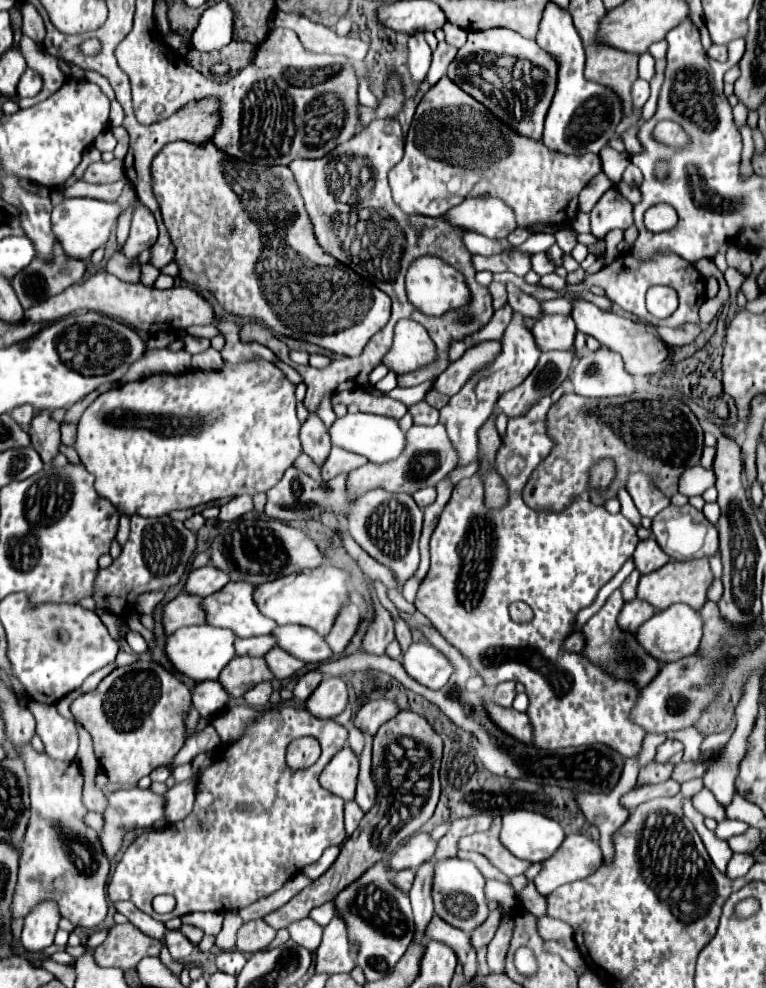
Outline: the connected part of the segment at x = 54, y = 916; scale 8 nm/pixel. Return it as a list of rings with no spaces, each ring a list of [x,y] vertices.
[[[42,902],[26,916],[20,944],[30,954],[42,952],[44,948],[48,948],[54,942],[54,934],[58,930],[58,920],[60,920],[60,914],[56,912],[56,904]]]

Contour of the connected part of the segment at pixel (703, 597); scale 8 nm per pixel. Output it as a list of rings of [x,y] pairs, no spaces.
[[[700,558],[700,560],[686,560],[686,562],[676,562],[670,560],[666,566],[662,566],[656,572],[650,572],[646,576],[640,578],[638,584],[638,598],[650,602],[656,610],[664,610],[676,602],[684,602],[688,606],[692,606],[694,610],[700,610],[704,606],[704,602],[708,602],[708,588],[714,582],[714,574],[710,570],[708,558]]]

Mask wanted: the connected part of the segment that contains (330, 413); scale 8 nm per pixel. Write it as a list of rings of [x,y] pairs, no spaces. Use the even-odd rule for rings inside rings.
[[[330,396],[322,402],[322,406],[320,406],[320,410],[316,412],[324,422],[326,422],[326,426],[332,426],[332,422],[336,422],[336,414],[334,414],[334,410],[332,410],[332,404],[330,404]]]

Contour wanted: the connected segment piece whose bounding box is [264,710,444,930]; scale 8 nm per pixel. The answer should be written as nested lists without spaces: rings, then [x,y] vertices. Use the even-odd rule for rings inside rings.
[[[402,710],[398,716],[388,720],[374,736],[372,750],[372,778],[378,788],[376,806],[364,814],[356,834],[352,834],[340,848],[336,862],[318,880],[298,892],[288,904],[264,916],[264,922],[280,930],[288,924],[302,920],[316,906],[330,902],[344,886],[360,878],[368,866],[384,860],[396,850],[396,846],[408,836],[416,834],[434,814],[440,796],[440,760],[442,760],[442,738],[424,716],[412,710]]]

